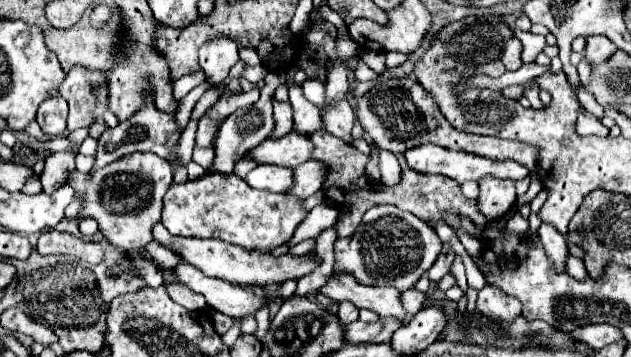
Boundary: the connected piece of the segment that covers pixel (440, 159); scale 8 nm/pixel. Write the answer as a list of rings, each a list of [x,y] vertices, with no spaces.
[[[423,144],[423,146],[415,146],[415,148],[409,148],[405,152],[405,158],[407,158],[407,164],[411,170],[415,172],[421,172],[421,174],[443,174],[443,176],[449,176],[453,180],[457,180],[459,184],[467,182],[467,180],[481,180],[485,176],[493,176],[493,178],[499,178],[499,180],[523,180],[529,170],[515,162],[515,160],[501,160],[501,162],[491,162],[483,156],[475,156],[475,154],[467,154],[467,152],[459,152],[459,150],[447,150],[447,148],[441,148],[437,144]]]

